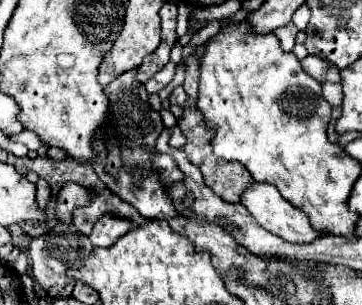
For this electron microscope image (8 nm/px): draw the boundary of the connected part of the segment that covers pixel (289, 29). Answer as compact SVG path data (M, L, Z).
M290 22L290 24L286 24L286 26L282 26L282 28L278 28L276 32L276 38L280 40L280 46L282 46L282 50L284 52L292 52L292 48L294 48L294 38L296 38L296 34L298 34L298 28Z

